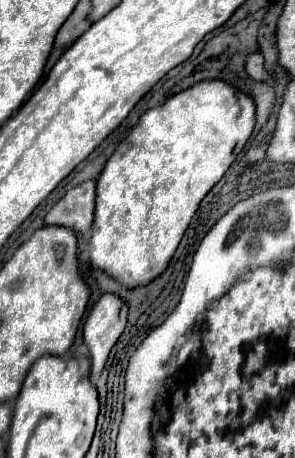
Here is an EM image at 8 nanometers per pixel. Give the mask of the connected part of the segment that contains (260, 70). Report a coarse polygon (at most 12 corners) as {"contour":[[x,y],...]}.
{"contour":[[260,52],[246,58],[246,72],[254,80],[274,82]]}

